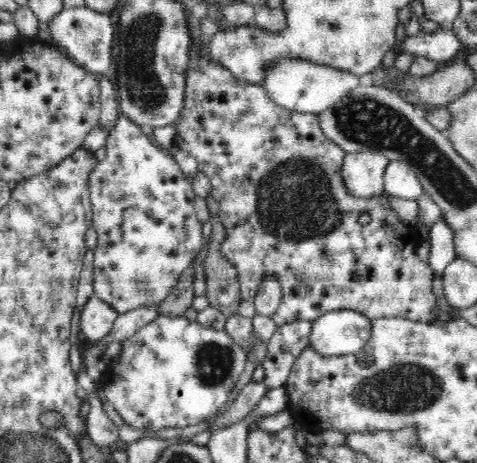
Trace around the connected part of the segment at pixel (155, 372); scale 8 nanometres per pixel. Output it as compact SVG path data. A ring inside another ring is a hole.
M159 315L149 324L143 325L135 334L124 338L121 342L121 354L115 364L109 364L109 378L103 380L105 400L107 404L117 410L117 416L125 420L125 424L141 430L141 432L161 432L163 428L185 428L191 424L197 424L201 420L209 420L217 412L217 404L225 404L229 398L229 390L233 388L233 346L235 342L224 330L214 330L205 327L196 320L190 321L184 315Z

